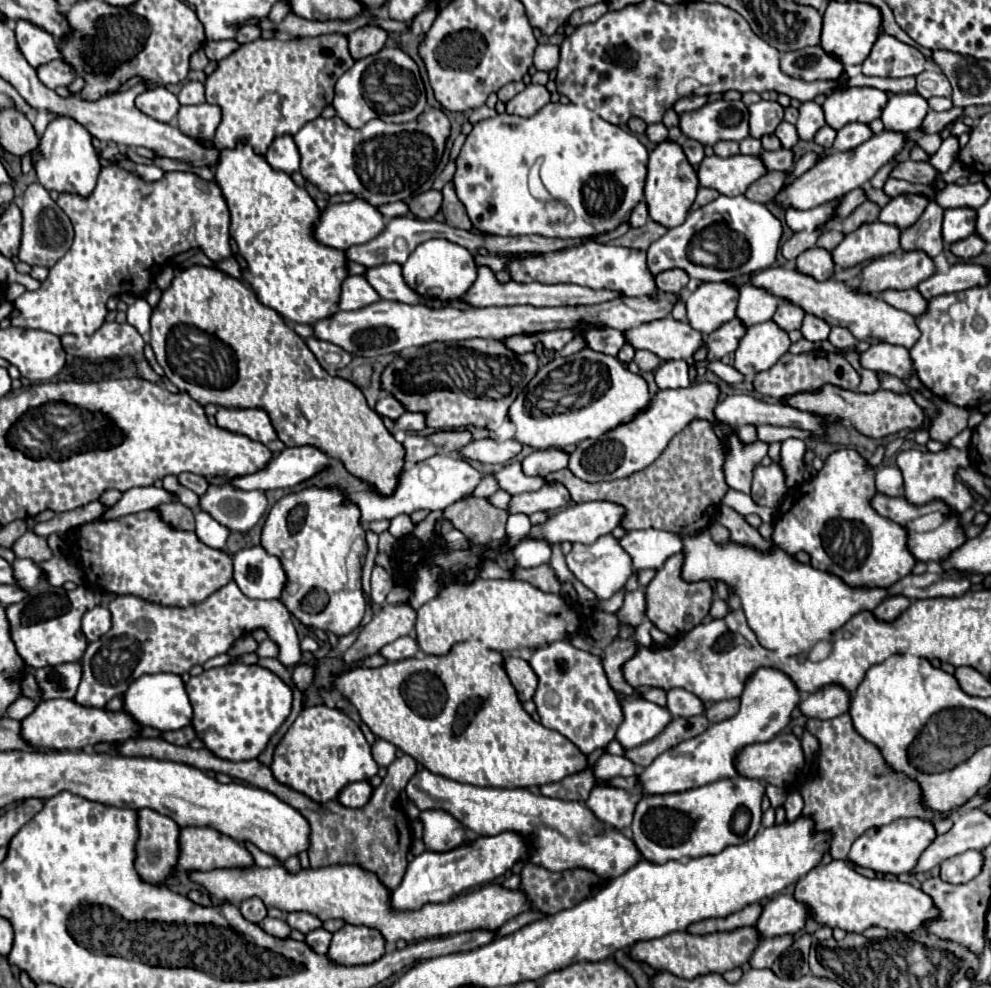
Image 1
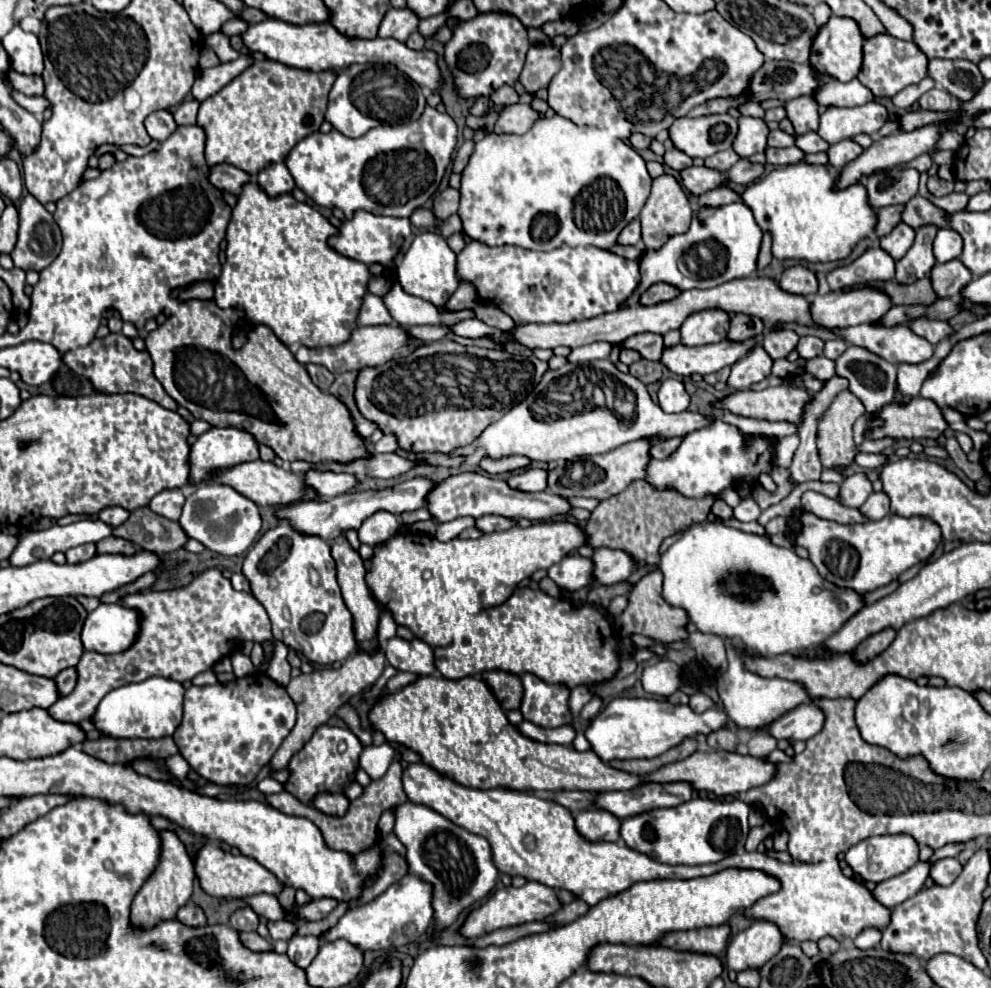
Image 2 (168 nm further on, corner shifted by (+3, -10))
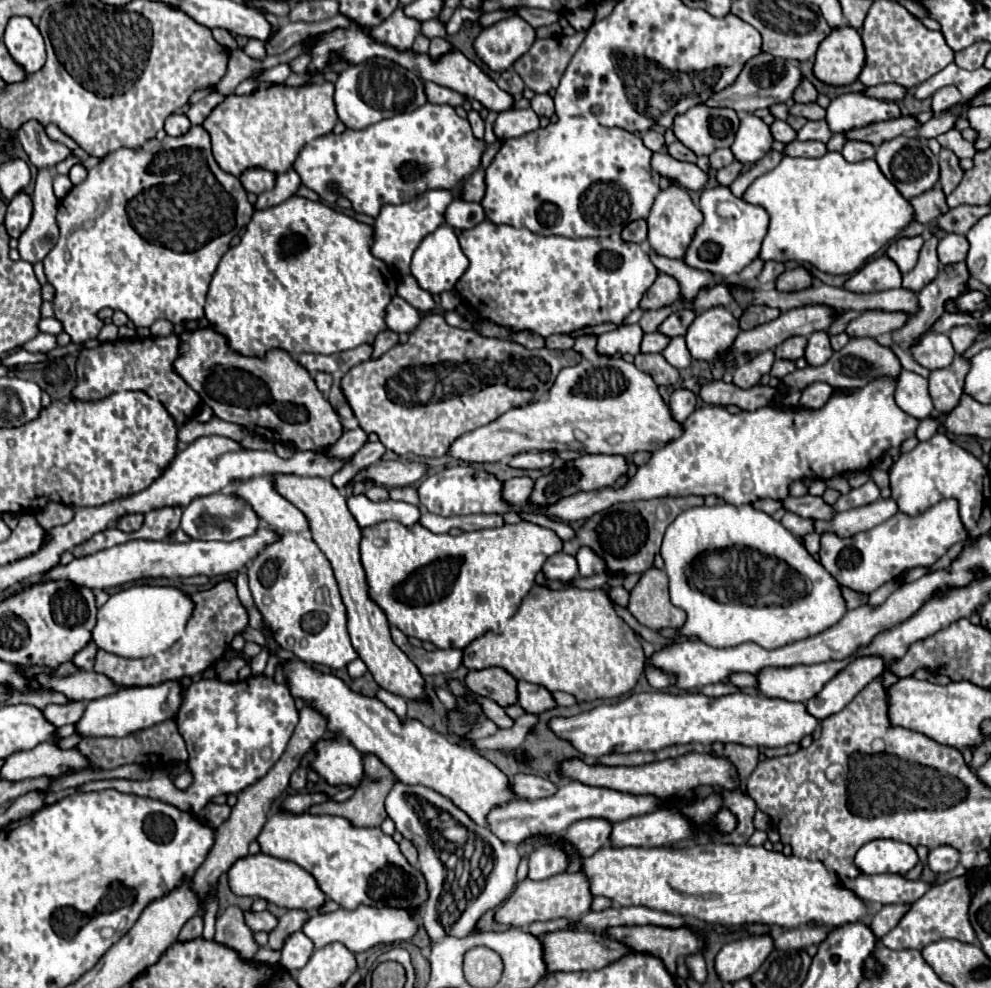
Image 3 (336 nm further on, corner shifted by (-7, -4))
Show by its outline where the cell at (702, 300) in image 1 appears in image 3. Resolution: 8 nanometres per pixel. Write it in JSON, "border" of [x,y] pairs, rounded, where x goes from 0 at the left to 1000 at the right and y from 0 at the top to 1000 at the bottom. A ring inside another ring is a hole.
{"border":[[[733,311],[712,313],[694,331],[692,349],[698,363],[718,367],[727,357],[731,357],[747,337],[745,325]]]}

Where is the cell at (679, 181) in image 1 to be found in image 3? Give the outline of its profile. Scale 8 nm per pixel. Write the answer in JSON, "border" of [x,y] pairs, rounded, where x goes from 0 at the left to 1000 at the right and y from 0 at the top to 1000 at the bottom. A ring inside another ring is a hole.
{"border":[[[678,185],[674,191],[666,193],[658,212],[654,224],[654,244],[660,256],[674,260],[674,262],[688,262],[692,258],[692,252],[696,250],[696,244],[708,226],[708,216],[706,212],[698,205],[694,193],[682,185]]]}

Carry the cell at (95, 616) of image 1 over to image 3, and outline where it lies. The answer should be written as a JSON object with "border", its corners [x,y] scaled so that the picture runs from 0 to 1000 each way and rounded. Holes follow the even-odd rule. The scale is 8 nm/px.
{"border":[[[135,592],[115,600],[99,616],[99,631],[93,639],[93,649],[103,659],[127,667],[155,665],[157,661],[168,659],[184,645],[188,629],[192,629],[194,618],[196,618],[196,608],[184,596]]]}

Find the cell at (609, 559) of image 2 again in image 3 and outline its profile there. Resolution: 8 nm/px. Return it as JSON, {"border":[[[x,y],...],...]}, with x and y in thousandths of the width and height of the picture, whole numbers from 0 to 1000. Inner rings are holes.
{"border":[[[587,554],[581,560],[581,568],[583,568],[583,582],[585,584],[597,584],[597,582],[612,580],[609,568],[597,556],[593,556],[593,554]]]}

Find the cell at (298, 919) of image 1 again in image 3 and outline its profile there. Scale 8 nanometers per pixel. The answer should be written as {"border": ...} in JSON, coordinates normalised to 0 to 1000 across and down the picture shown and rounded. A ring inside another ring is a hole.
{"border":[[[248,920],[246,922],[246,932],[248,932],[248,936],[252,936],[252,940],[256,940],[256,944],[260,944],[260,942],[274,942],[276,938],[279,938],[279,928],[274,926],[274,924],[270,924],[270,922],[264,922],[264,924],[256,924],[256,922],[252,922],[252,920]]]}

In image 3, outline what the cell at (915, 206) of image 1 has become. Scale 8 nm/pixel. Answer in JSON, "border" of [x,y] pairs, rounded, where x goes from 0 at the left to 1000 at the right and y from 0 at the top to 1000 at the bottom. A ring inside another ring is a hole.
{"border":[[[920,240],[920,242],[906,242],[902,246],[898,246],[894,258],[896,262],[900,262],[908,276],[916,276],[918,272],[922,272],[924,264],[926,264],[926,256],[930,252],[930,240]]]}

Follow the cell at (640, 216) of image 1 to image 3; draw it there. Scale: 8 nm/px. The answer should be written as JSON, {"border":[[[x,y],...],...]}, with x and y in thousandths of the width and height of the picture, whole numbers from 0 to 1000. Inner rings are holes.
{"border":[[[638,224],[628,232],[628,242],[638,244],[638,246],[652,246],[652,224]]]}

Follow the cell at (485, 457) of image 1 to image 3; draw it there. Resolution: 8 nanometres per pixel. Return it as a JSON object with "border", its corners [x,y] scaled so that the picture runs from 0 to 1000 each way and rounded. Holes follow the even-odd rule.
{"border":[[[533,456],[533,459],[523,459],[515,465],[515,473],[523,475],[551,475],[555,473],[559,463],[555,459],[543,459],[543,456]]]}

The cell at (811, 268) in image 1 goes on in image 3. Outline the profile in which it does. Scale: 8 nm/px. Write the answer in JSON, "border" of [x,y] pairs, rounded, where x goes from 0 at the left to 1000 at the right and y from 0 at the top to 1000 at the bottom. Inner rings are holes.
{"border":[[[803,270],[799,274],[791,274],[785,282],[783,282],[783,293],[785,295],[809,295],[813,290],[817,290],[819,280],[811,270]]]}

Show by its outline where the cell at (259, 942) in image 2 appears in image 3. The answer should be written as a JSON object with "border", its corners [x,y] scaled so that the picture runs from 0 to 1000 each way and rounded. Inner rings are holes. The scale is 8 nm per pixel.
{"border":[[[230,918],[222,930],[218,930],[218,946],[216,952],[220,956],[228,956],[230,961],[236,961],[244,971],[254,971],[260,963],[260,956],[256,954],[254,942],[248,938],[244,920],[242,918]]]}

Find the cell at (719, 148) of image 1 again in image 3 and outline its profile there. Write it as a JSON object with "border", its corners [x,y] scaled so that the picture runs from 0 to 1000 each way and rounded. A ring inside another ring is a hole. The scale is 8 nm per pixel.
{"border":[[[723,151],[718,157],[716,157],[716,169],[718,171],[729,171],[733,167],[737,167],[741,163],[741,157],[737,151]]]}

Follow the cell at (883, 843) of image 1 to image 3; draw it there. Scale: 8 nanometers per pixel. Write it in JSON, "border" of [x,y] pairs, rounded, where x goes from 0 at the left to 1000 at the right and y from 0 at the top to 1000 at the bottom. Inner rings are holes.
{"border":[[[886,849],[878,851],[864,863],[864,878],[868,884],[884,886],[884,884],[902,884],[912,886],[920,878],[924,878],[926,865],[924,859],[910,851]]]}

